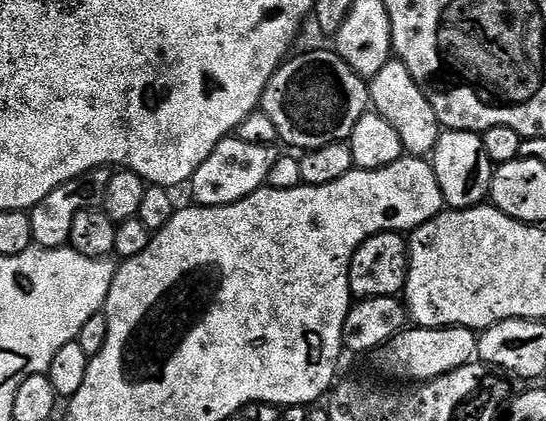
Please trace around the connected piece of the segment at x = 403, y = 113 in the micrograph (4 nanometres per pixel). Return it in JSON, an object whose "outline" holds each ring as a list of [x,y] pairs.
{"outline":[[[390,58],[387,66],[383,66],[379,74],[371,77],[368,86],[372,111],[387,118],[387,122],[391,122],[395,130],[399,130],[399,138],[406,153],[418,158],[425,158],[433,153],[443,129],[435,110],[431,110],[431,102],[427,102],[427,94],[423,94],[415,78],[411,78],[411,70],[407,70],[401,60]]]}

